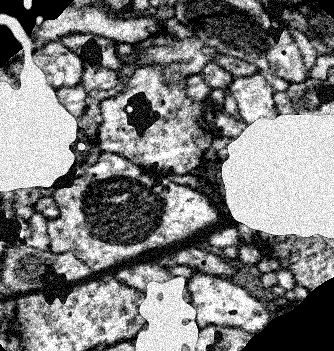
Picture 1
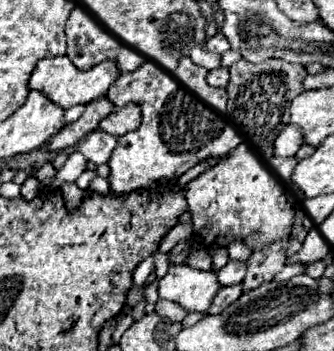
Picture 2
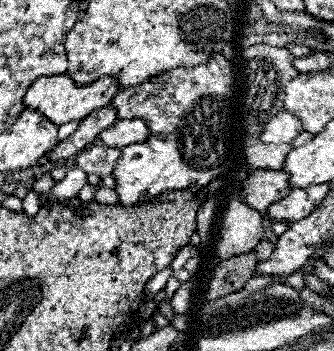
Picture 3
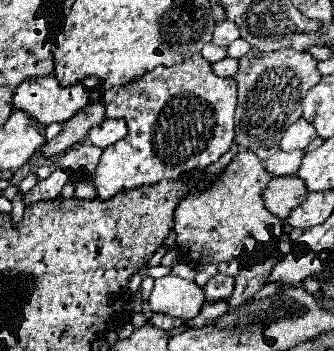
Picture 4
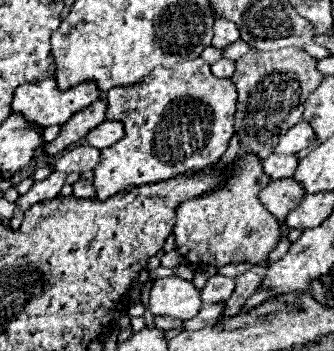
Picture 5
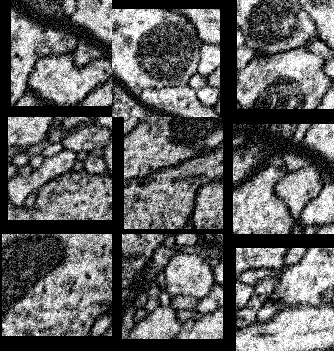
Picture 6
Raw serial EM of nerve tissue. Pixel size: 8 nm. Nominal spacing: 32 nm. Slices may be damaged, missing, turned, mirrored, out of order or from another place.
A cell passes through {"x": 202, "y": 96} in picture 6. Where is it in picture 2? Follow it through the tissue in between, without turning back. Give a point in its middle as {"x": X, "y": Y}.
{"x": 217, "y": 79}

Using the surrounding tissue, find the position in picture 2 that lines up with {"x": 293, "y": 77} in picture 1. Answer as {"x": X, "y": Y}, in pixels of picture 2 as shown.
{"x": 187, "y": 335}

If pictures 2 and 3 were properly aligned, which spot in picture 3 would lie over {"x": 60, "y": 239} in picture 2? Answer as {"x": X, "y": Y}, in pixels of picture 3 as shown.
{"x": 70, "y": 250}

